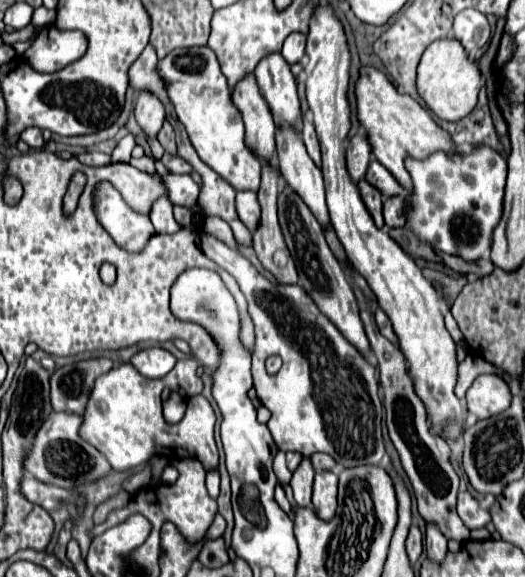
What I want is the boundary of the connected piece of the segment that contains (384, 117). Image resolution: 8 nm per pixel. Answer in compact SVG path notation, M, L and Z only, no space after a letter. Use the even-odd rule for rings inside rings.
M368 67L360 71L356 97L358 97L358 119L366 127L374 157L398 179L398 183L406 191L412 191L412 177L404 167L404 159L408 155L412 155L414 159L428 159L432 151L458 151L456 143L452 141L452 135L448 135L448 131L444 131L432 119L430 111L424 109L410 95L398 93L396 87L390 83L390 79L378 69Z

